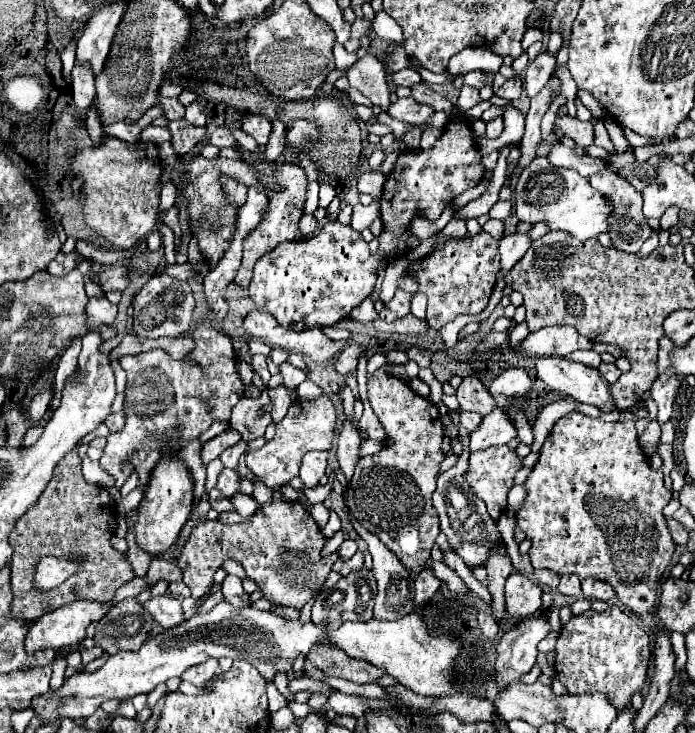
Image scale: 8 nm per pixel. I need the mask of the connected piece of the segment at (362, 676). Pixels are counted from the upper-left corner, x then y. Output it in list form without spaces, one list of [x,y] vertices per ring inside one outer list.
[[[322,648],[322,652],[312,652],[306,656],[306,660],[320,668],[326,676],[344,678],[356,684],[376,682],[380,676],[384,676],[380,668],[374,668],[366,660],[354,660],[346,656],[346,652],[338,652],[338,648]]]

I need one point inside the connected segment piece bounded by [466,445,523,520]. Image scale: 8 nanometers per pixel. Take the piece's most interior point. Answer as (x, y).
(491, 472)

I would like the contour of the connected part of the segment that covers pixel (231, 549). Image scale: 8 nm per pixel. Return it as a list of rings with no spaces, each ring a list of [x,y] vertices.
[[[272,490],[272,502],[258,504],[256,512],[246,522],[200,522],[192,530],[178,566],[184,570],[182,582],[192,590],[192,598],[200,598],[214,584],[214,572],[226,558],[232,558],[244,566],[246,576],[256,582],[266,600],[270,600],[274,606],[300,610],[308,600],[320,594],[334,562],[340,558],[338,550],[330,556],[324,556],[324,544],[326,538],[310,512],[298,500],[284,500],[280,490]]]

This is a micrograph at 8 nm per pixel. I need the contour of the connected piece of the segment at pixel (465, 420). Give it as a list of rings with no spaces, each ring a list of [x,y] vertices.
[[[460,412],[460,424],[462,424],[468,432],[472,432],[474,426],[480,424],[480,420],[482,420],[482,416],[478,416],[476,412]]]

